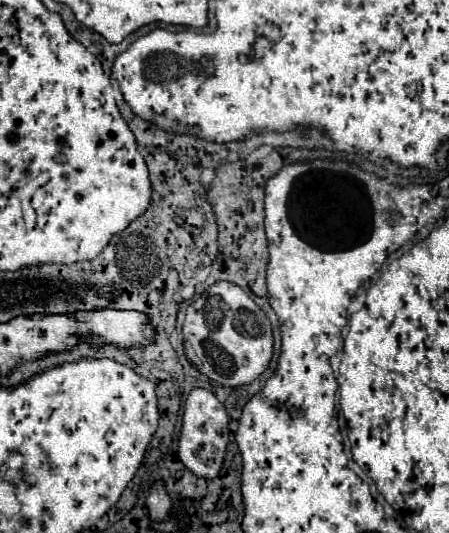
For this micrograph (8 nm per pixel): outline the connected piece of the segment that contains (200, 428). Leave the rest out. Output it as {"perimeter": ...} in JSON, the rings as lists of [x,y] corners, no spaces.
{"perimeter":[[[192,389],[186,403],[184,403],[184,415],[182,415],[182,431],[180,431],[180,441],[178,441],[178,455],[180,461],[198,477],[212,479],[218,475],[224,455],[226,455],[226,445],[228,445],[228,415],[224,405],[216,399],[212,391],[206,389]]]}

